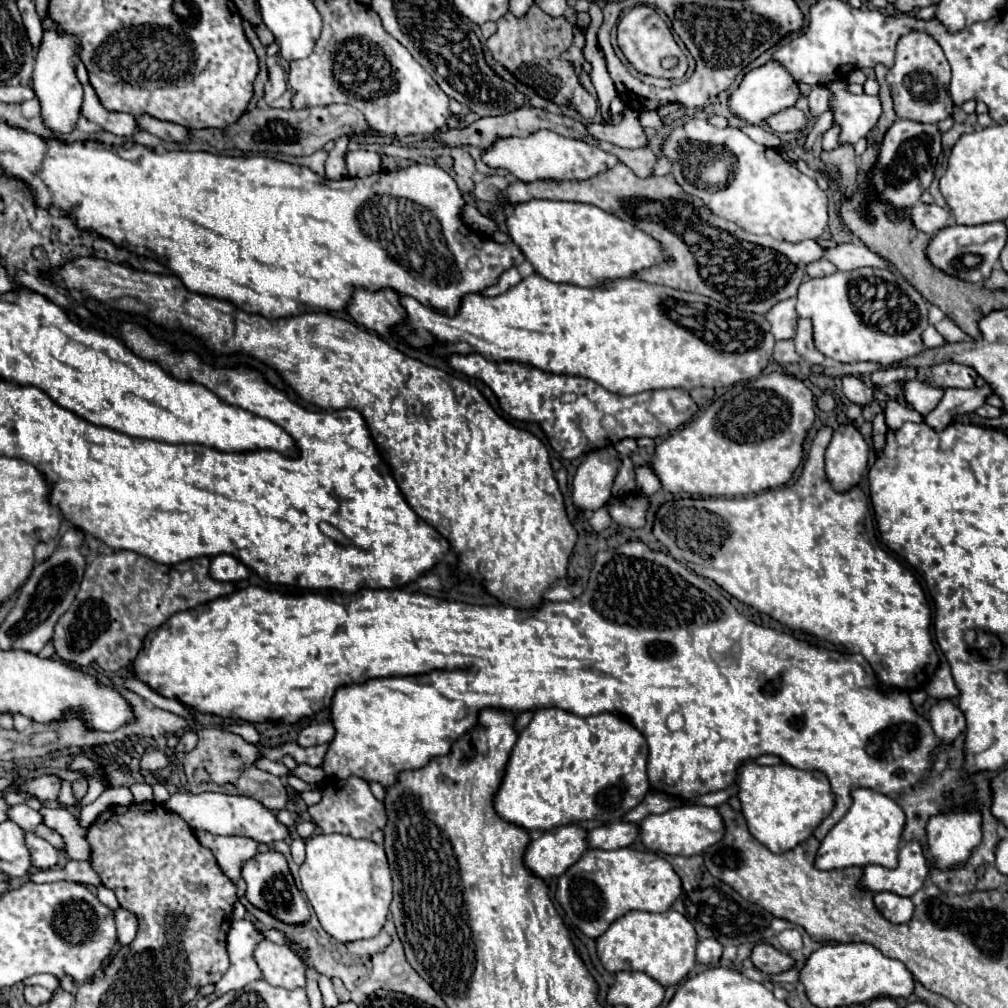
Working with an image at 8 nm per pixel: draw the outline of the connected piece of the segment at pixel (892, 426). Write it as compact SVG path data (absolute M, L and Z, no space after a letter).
M891 400L891 402L887 404L887 408L885 408L885 420L887 420L887 428L895 432L895 430L901 428L907 420L923 420L923 416L921 416L919 412L915 412L913 408L903 406L903 404Z

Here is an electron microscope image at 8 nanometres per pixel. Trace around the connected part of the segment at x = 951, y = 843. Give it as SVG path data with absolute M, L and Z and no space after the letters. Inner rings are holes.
M977 812L931 816L927 824L927 842L929 854L939 868L961 866L981 842L981 816Z

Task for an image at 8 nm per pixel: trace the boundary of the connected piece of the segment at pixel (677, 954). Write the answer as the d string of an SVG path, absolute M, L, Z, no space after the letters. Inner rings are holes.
M677 910L653 912L629 912L615 920L605 934L597 938L597 954L601 964L609 972L619 970L643 970L663 986L677 984L695 966L697 934L693 924L685 920Z

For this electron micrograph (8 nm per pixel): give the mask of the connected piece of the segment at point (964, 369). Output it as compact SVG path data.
M947 360L945 364L935 364L933 368L927 368L927 372L931 372L931 380L919 378L923 382L927 382L927 386L933 388L973 388L975 386L975 378L977 372L965 364L957 364Z

